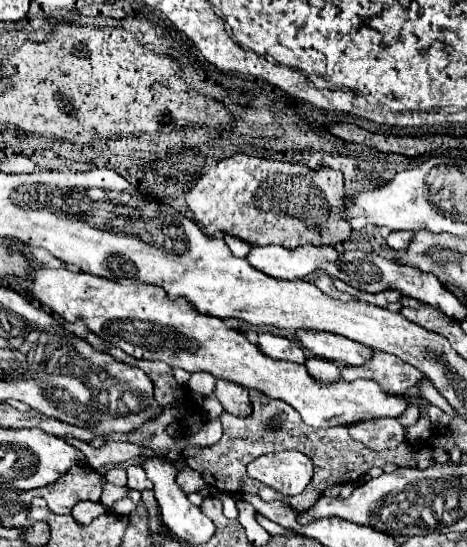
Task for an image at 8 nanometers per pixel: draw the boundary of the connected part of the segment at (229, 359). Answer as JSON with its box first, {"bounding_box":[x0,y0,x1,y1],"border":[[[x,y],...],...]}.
{"bounding_box":[31,268,447,428],"border":[[[37,268],[35,276],[33,276],[33,284],[31,284],[31,296],[35,300],[39,300],[41,304],[49,306],[53,312],[57,312],[63,320],[67,322],[77,322],[83,320],[83,324],[97,334],[99,338],[105,340],[107,346],[117,346],[123,352],[127,352],[133,358],[141,358],[141,360],[161,360],[165,364],[169,364],[171,368],[183,368],[189,374],[195,372],[209,372],[215,378],[225,378],[229,382],[235,382],[243,388],[255,388],[259,392],[263,392],[265,396],[271,396],[275,400],[283,400],[287,404],[291,404],[303,418],[303,422],[311,428],[329,428],[329,426],[349,426],[361,420],[373,420],[373,418],[383,418],[383,416],[391,416],[397,418],[405,412],[409,402],[417,402],[421,408],[427,406],[427,414],[433,422],[433,426],[447,426],[447,414],[437,408],[431,406],[427,400],[423,398],[415,398],[415,400],[407,400],[403,396],[391,396],[385,394],[383,388],[373,382],[373,380],[353,380],[353,382],[345,382],[339,380],[335,384],[319,384],[315,382],[309,374],[307,368],[301,364],[293,364],[293,362],[281,362],[281,360],[273,360],[269,356],[265,356],[257,344],[249,342],[239,330],[229,328],[221,318],[215,316],[205,316],[195,312],[185,300],[169,300],[165,296],[165,292],[159,286],[153,284],[143,284],[143,282],[135,282],[129,286],[117,284],[109,278],[99,278],[99,276],[91,276],[87,272],[71,272],[67,268]]]}

